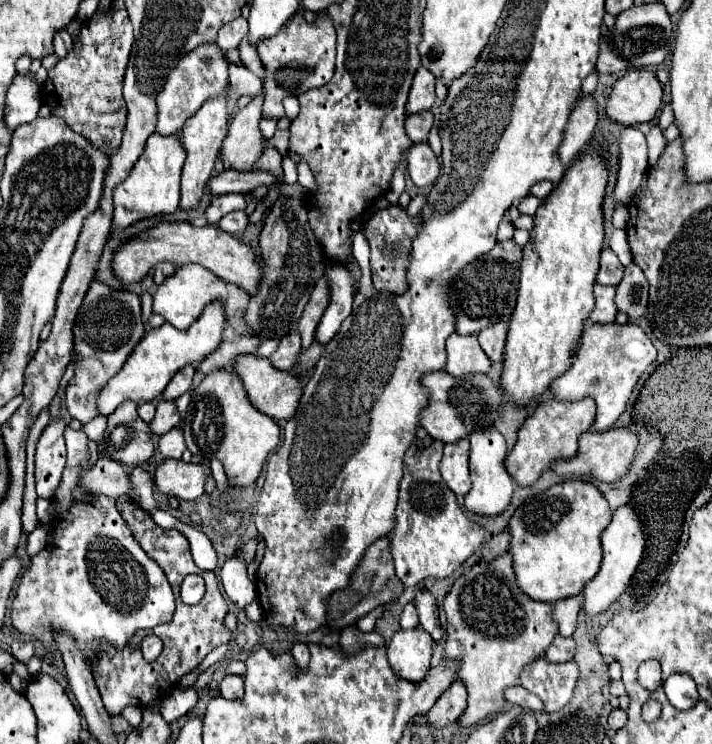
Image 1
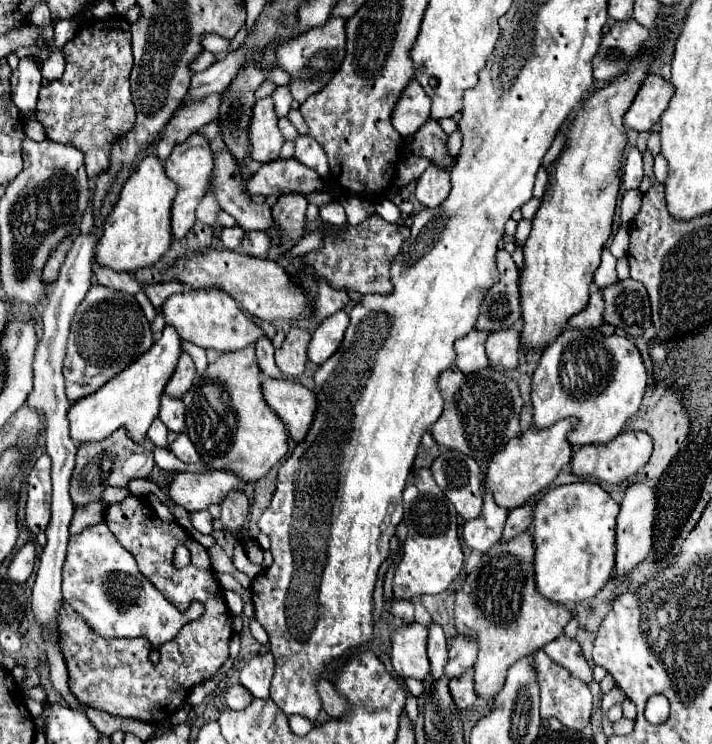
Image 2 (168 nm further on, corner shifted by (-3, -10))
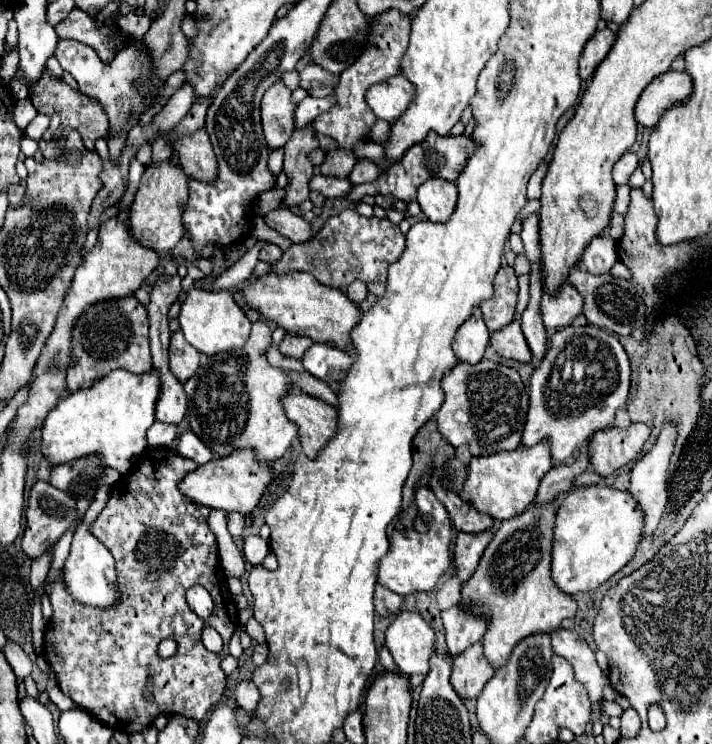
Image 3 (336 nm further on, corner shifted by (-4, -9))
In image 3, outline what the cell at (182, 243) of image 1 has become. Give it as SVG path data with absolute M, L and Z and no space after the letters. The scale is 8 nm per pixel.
M268 272L262 280L254 280L252 284L242 288L248 304L256 308L264 318L270 318L278 326L282 326L288 334L308 336L314 342L334 344L344 352L354 354L354 346L350 340L350 332L360 322L362 310L342 292L330 286L324 286L306 272L294 272L286 276L278 276Z

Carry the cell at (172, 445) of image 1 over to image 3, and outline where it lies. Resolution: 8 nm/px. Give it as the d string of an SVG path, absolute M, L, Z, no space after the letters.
M186 432L186 434L180 436L176 450L178 450L182 456L194 460L194 462L200 464L200 466L206 464L206 462L210 462L210 460L214 458L212 450L208 450L208 446L204 446L204 442L202 442L200 438L196 438L196 434L192 434L192 432Z

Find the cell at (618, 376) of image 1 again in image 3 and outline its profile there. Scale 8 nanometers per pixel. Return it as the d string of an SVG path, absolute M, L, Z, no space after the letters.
M592 324L582 328L576 326L560 328L552 336L542 364L534 370L530 378L530 410L522 434L522 446L534 446L542 440L548 440L554 466L562 464L568 456L574 454L574 450L586 444L594 432L612 426L616 410L626 406L628 388L630 388L630 360L614 334L596 328Z

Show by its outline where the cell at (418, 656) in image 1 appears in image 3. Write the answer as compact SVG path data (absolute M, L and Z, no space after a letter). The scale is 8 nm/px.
M402 610L386 630L386 646L402 674L406 676L428 674L428 660L436 650L436 636L434 636L434 630L426 624L426 620L418 612Z

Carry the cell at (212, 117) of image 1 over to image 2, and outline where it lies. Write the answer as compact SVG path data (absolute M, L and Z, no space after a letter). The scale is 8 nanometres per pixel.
M195 133L187 141L175 145L173 153L169 155L169 159L163 165L165 165L169 179L173 179L179 187L179 193L177 193L173 207L171 207L171 231L173 231L175 239L181 239L189 233L189 229L195 223L195 209L197 209L199 201L209 193L209 183L211 183L213 165L215 165L211 141L205 135Z

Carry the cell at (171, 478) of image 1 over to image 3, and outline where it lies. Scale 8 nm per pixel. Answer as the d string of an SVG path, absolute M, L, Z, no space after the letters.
M234 450L232 454L224 458L216 458L192 474L188 474L180 484L180 492L188 496L192 502L200 502L202 506L208 508L218 508L226 512L240 512L240 514L250 514L256 504L260 502L264 490L270 486L274 480L274 470L272 464L266 462L256 462L256 454L252 450Z

